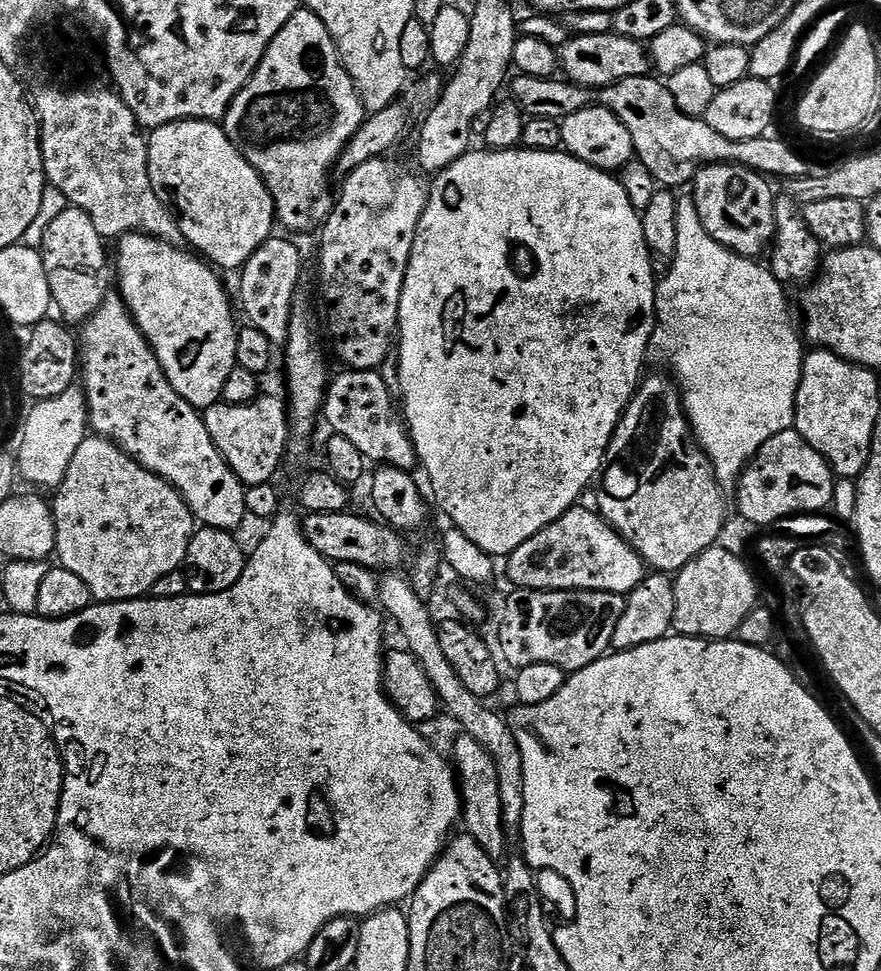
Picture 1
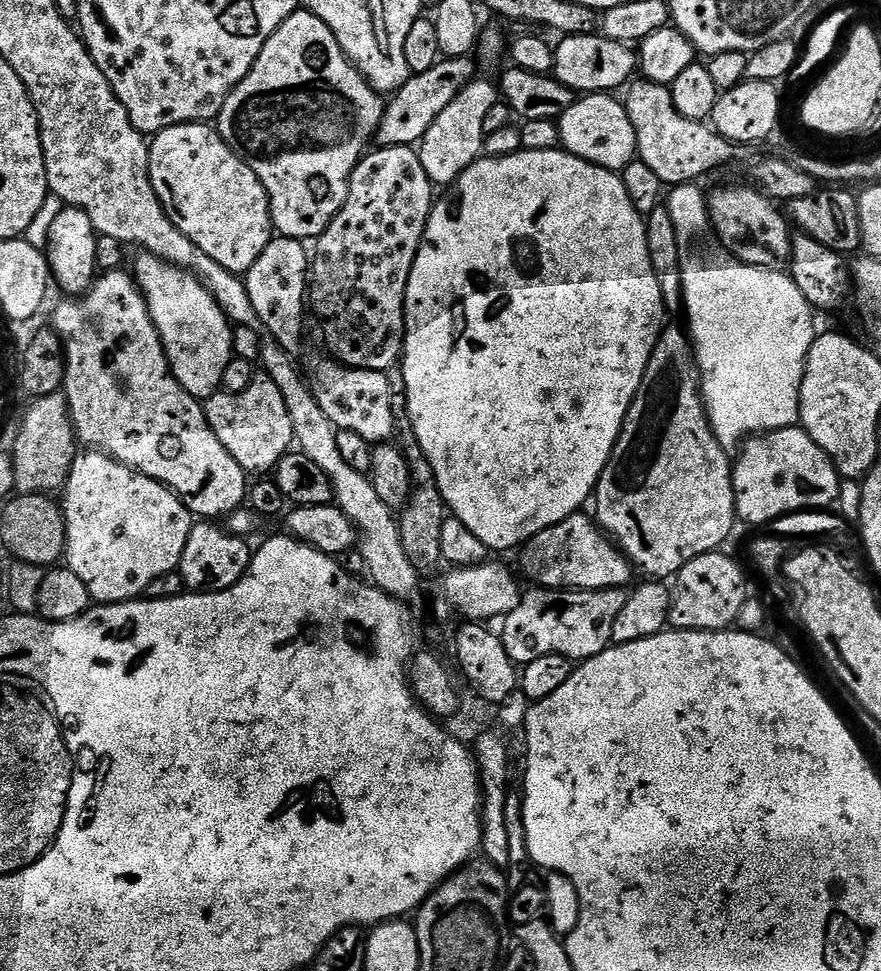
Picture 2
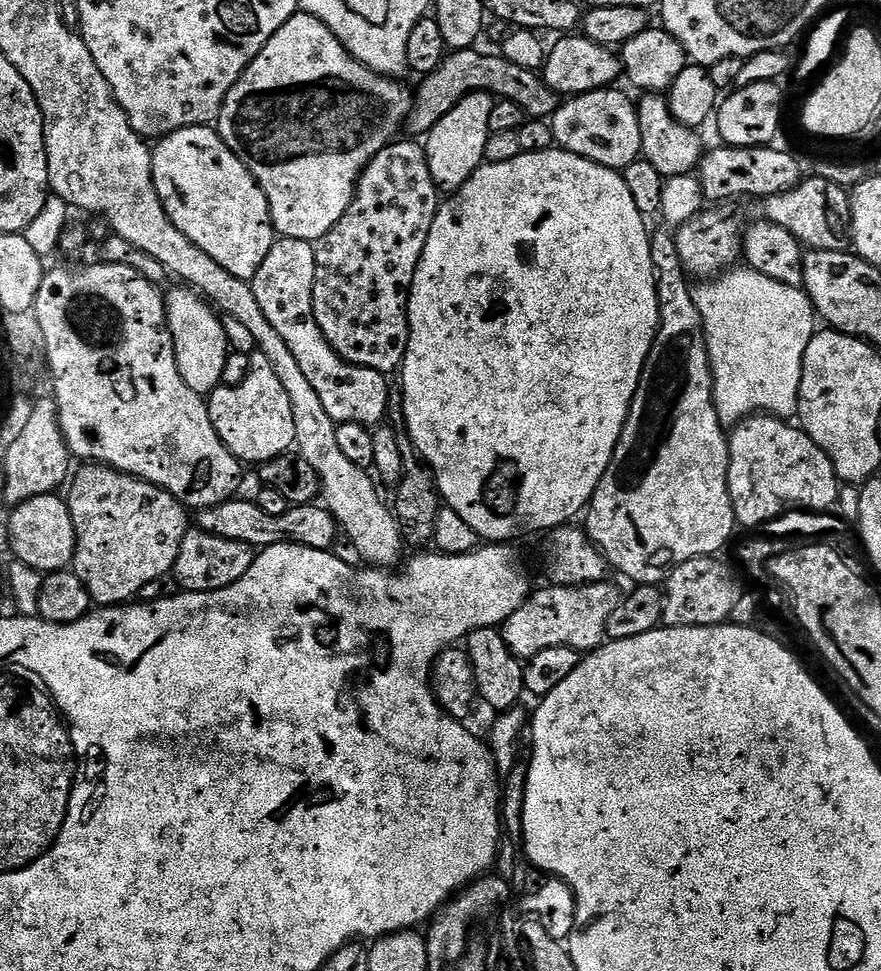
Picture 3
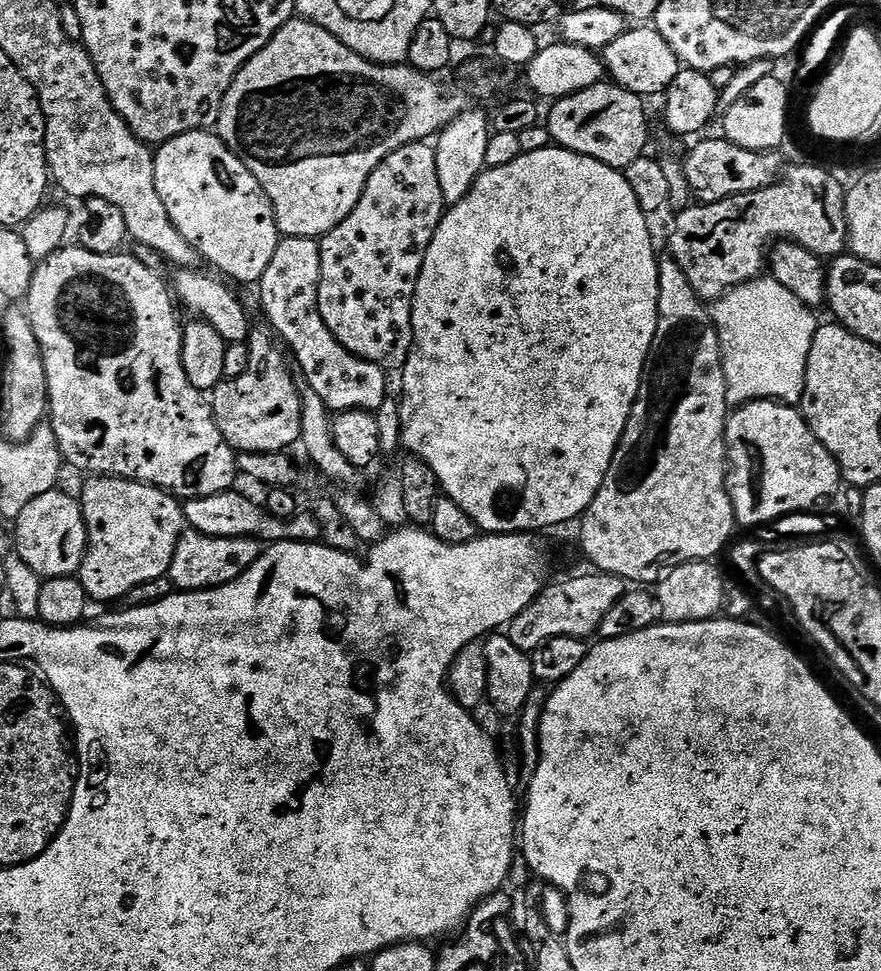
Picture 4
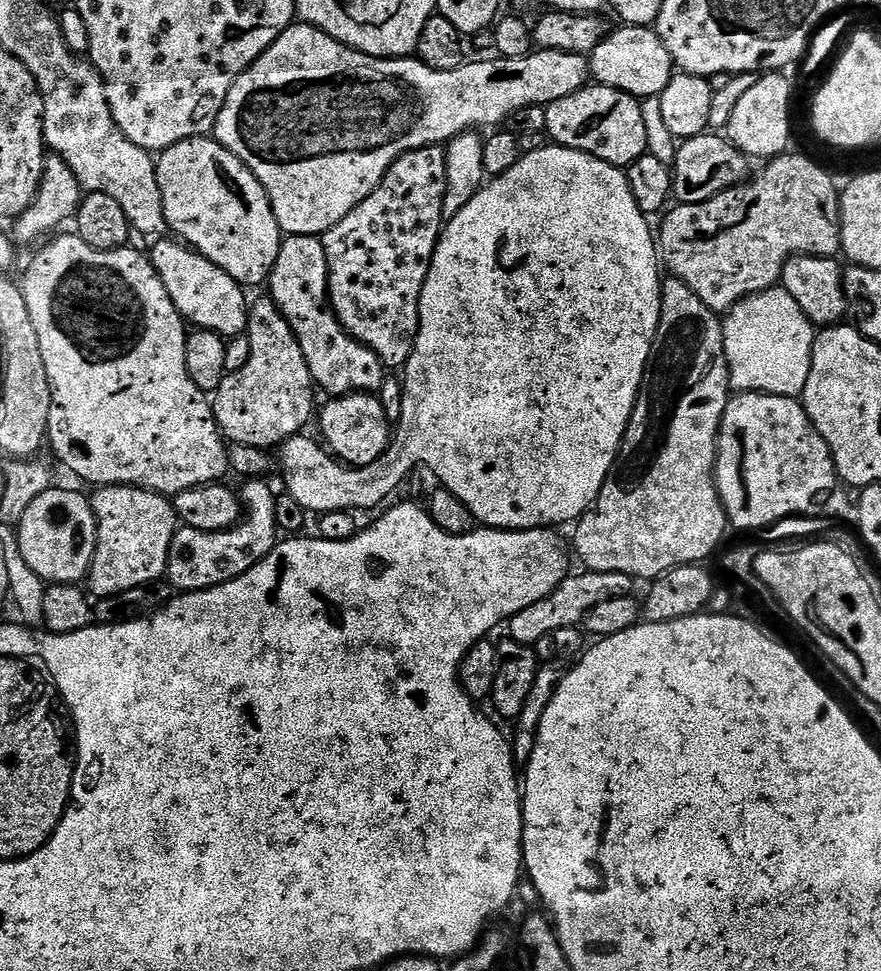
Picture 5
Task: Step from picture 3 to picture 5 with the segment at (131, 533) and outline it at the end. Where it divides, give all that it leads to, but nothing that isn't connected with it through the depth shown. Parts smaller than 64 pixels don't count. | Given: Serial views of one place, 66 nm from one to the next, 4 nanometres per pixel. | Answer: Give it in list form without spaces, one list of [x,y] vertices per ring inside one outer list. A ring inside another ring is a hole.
[[[123,484],[100,486],[93,492],[90,499],[96,515],[96,553],[86,577],[91,595],[117,596],[122,590],[161,579],[168,570],[170,542],[178,527],[173,501],[161,493]]]

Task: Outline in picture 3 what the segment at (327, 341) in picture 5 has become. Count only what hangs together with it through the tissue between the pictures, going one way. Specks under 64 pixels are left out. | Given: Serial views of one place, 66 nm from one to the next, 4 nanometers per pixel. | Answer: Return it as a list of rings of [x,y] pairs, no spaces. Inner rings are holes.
[[[277,239],[272,245],[266,262],[258,266],[258,274],[251,280],[254,298],[269,320],[270,326],[290,346],[298,366],[304,371],[310,386],[318,394],[326,414],[337,424],[358,422],[376,426],[387,417],[389,377],[366,366],[354,366],[346,362],[326,342],[318,322],[314,318],[314,282],[316,281],[316,249],[306,240]]]

